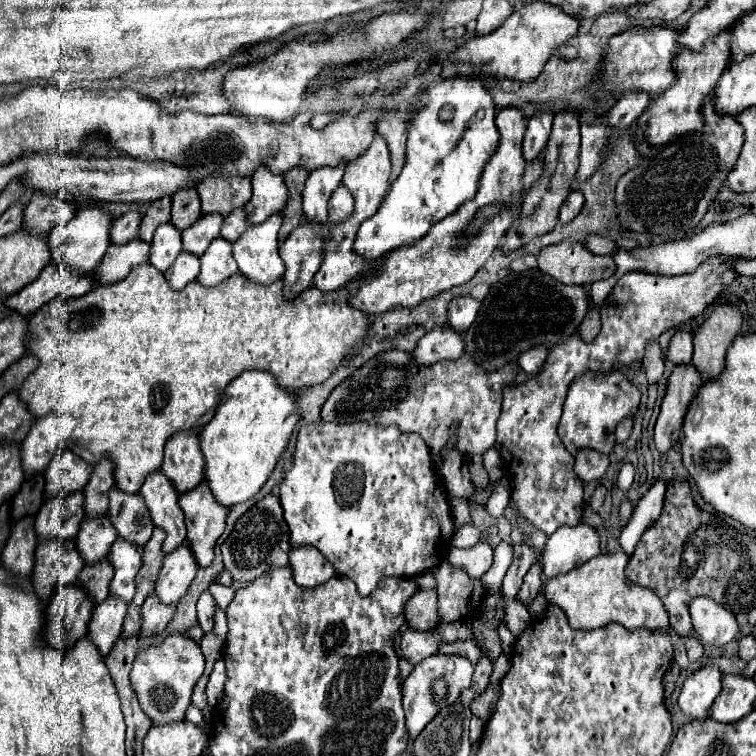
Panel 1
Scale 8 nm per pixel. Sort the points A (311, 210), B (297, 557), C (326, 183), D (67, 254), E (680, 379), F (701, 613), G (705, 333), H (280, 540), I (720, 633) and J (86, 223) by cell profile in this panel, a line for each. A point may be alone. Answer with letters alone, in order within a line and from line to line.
A C
B
D J
E
F I
G
H

